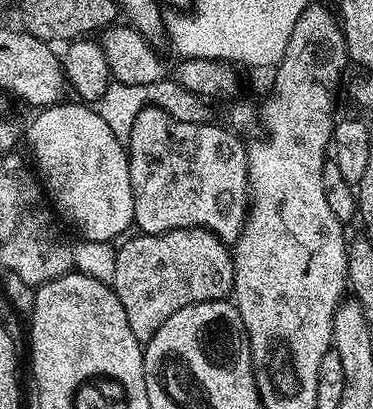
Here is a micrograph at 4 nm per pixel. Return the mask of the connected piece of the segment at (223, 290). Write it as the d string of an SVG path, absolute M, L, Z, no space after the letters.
M141 233L136 235L130 241L122 240L120 242L121 250L115 253L113 257L113 275L111 278L111 288L116 293L117 298L123 303L123 307L127 311L127 323L131 323L131 331L135 335L135 339L142 343L147 343L155 335L155 331L159 331L159 327L163 327L163 323L171 315L175 315L177 311L184 305L191 305L196 301L220 301L228 298L233 291L233 253L228 248L217 247L221 249L165 249L166 234L163 233Z

